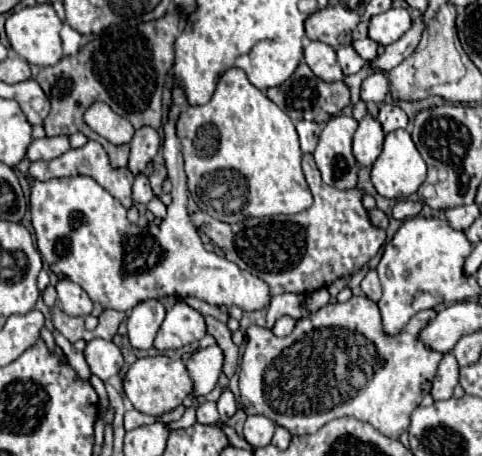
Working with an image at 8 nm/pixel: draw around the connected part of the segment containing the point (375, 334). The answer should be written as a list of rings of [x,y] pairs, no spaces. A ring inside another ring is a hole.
[[[353,296],[343,304],[327,304],[319,312],[305,316],[287,338],[277,338],[267,328],[249,326],[249,340],[239,372],[241,406],[247,416],[267,416],[277,426],[283,426],[297,436],[313,434],[333,418],[355,416],[357,420],[373,424],[385,436],[399,438],[409,428],[411,412],[423,400],[423,382],[433,382],[437,364],[443,356],[423,348],[417,338],[419,328],[423,328],[431,316],[435,316],[433,310],[423,310],[415,314],[397,336],[389,336],[383,332],[377,304],[365,296]]]

